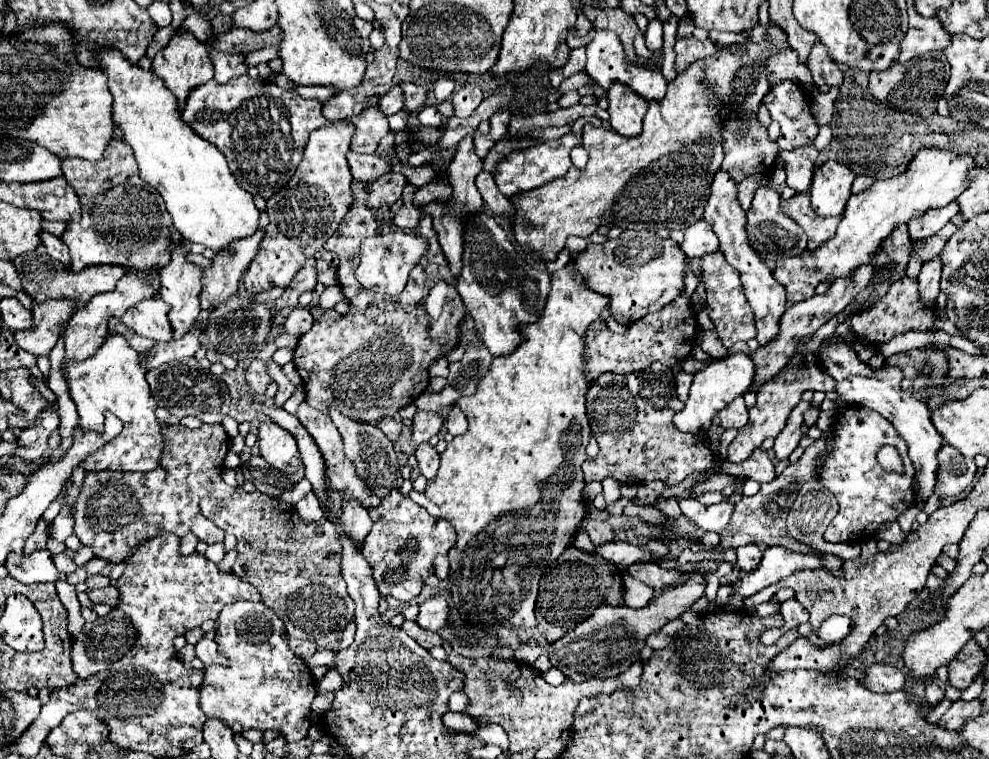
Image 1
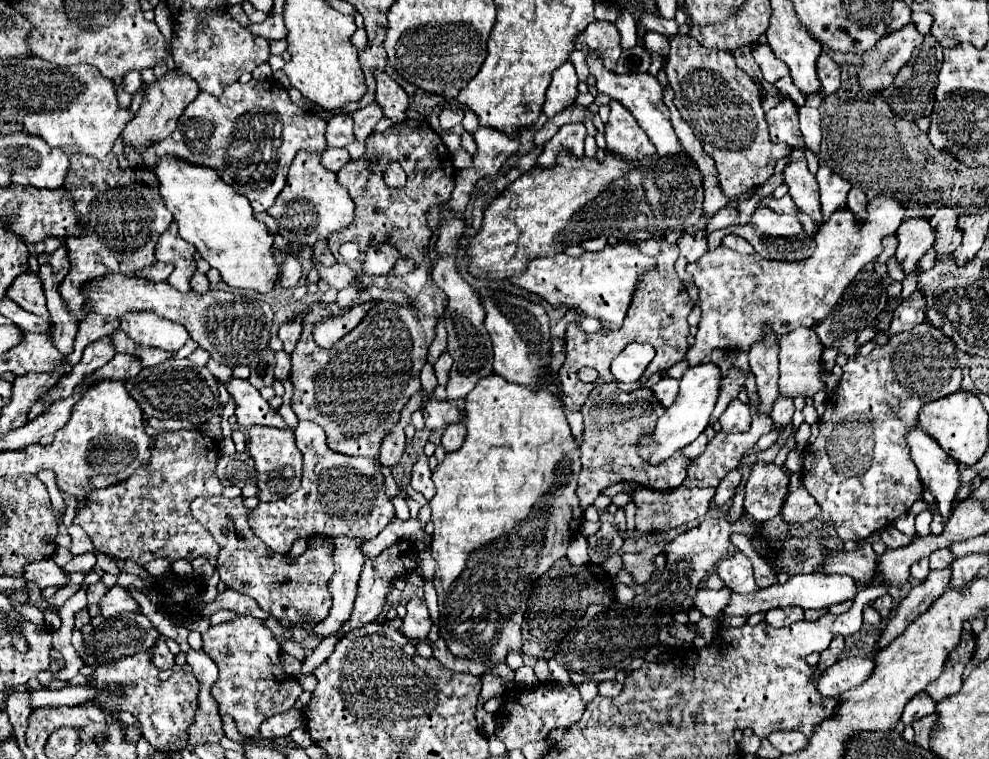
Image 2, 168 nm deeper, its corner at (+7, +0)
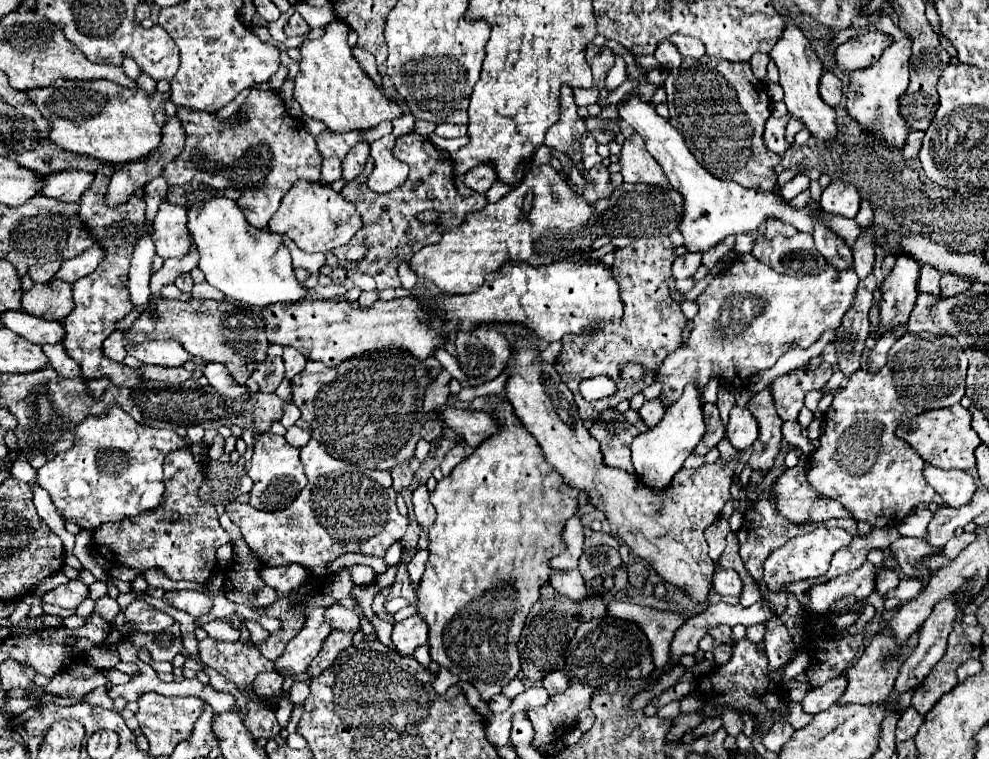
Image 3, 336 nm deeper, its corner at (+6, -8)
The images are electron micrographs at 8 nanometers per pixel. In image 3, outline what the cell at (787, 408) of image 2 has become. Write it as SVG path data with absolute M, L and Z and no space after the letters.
M822 362L816 370L794 370L788 376L776 378L770 388L776 404L776 412L784 422L794 422L804 406L804 394L814 388L822 388L832 376L832 366Z

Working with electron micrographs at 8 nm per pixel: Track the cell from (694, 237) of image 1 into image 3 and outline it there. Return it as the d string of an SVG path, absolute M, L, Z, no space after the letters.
M686 252L682 256L678 256L674 260L674 266L672 266L672 272L674 272L674 278L680 280L680 278L690 278L696 274L698 266L702 262L702 254L700 252Z

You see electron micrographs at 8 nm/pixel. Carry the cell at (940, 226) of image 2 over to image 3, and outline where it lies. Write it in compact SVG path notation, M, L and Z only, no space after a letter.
M924 264L918 278L918 290L928 292L928 294L940 294L940 278L942 278L940 270Z

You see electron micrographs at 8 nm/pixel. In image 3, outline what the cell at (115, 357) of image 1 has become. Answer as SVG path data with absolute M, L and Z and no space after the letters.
M112 406L106 414L86 416L76 426L74 444L38 468L36 476L40 486L50 492L64 520L92 530L104 522L154 510L164 494L164 456L184 448L184 444L174 430L152 430L138 424L118 406Z

